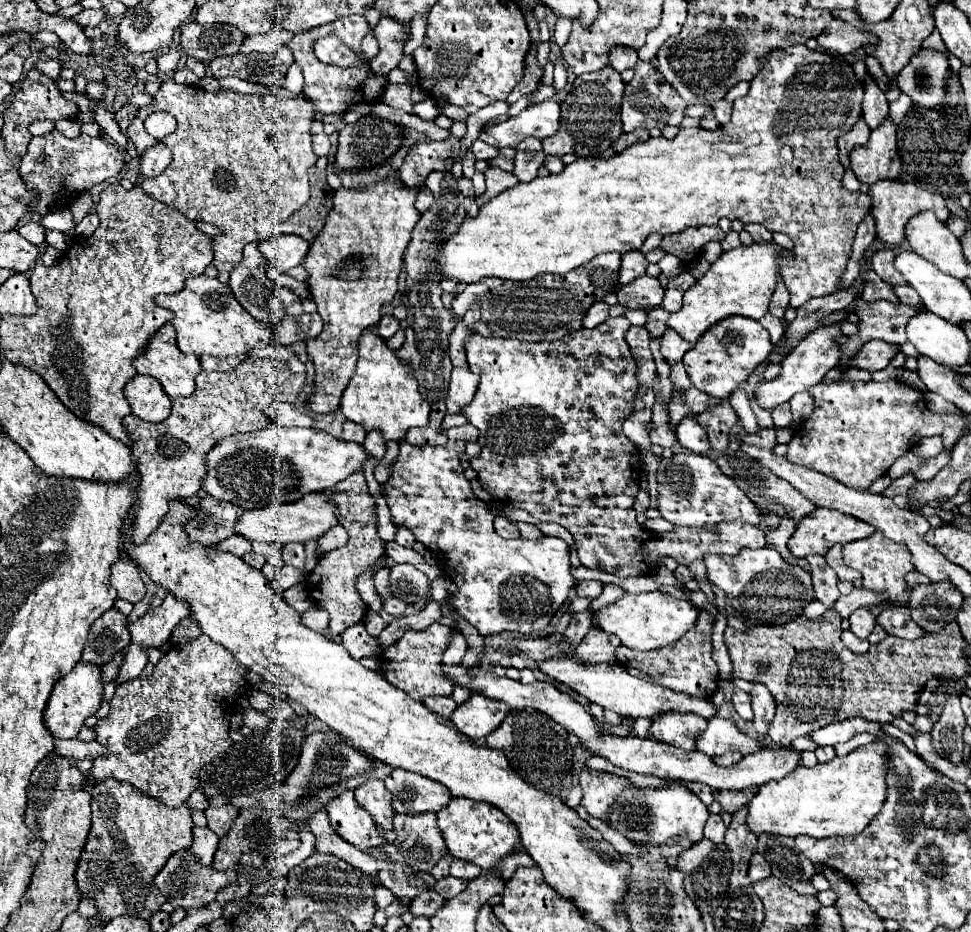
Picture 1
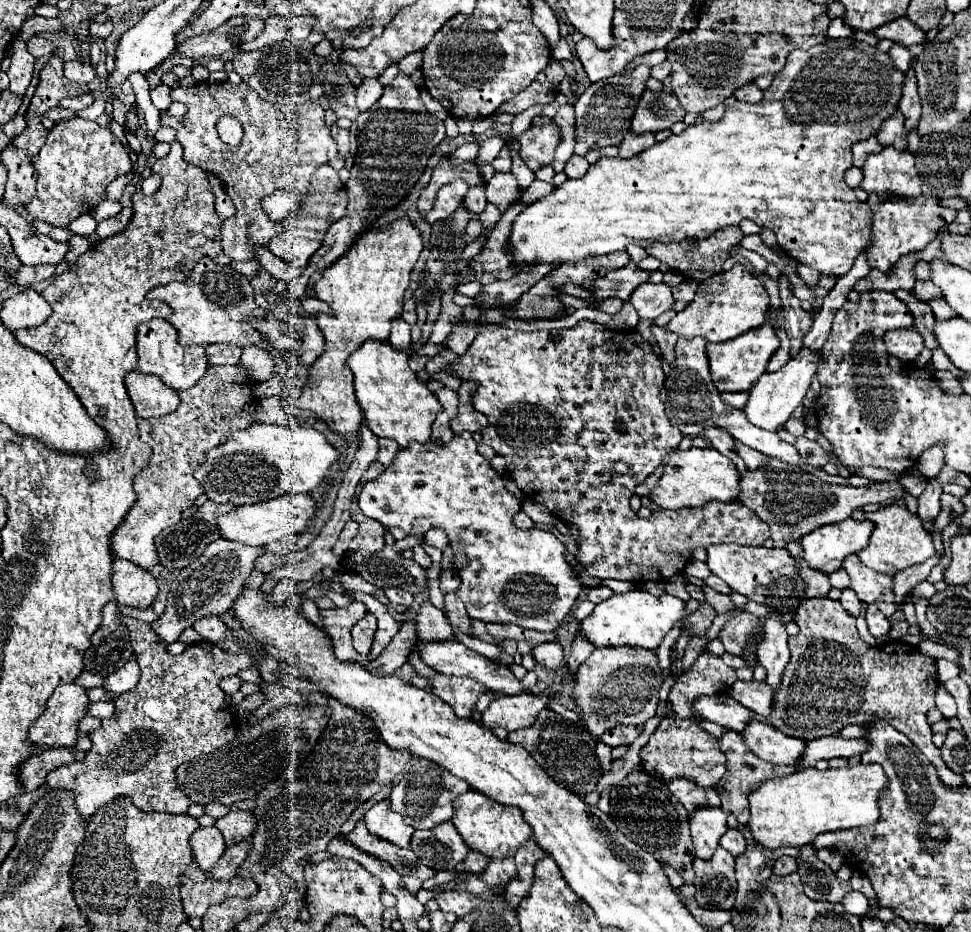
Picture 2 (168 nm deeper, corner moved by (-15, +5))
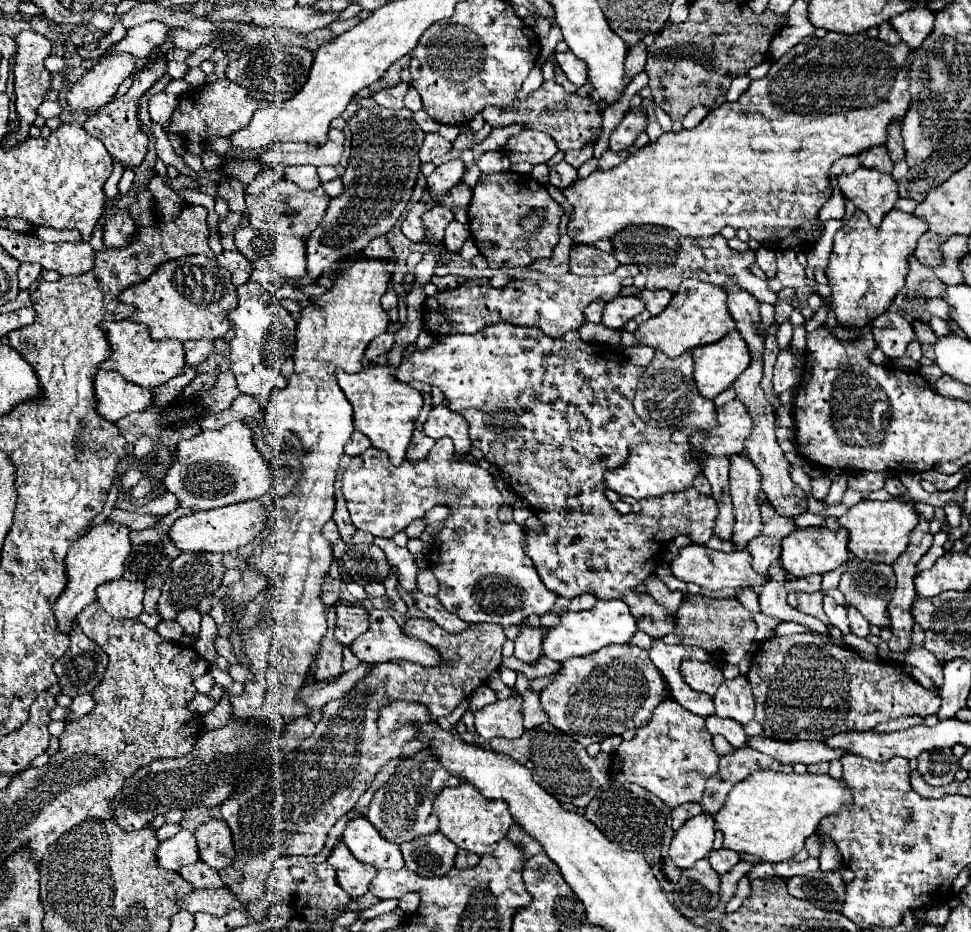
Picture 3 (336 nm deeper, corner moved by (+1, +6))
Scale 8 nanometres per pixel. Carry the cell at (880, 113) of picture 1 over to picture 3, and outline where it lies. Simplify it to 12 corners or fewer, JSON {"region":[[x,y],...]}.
{"region":[[884,145],[866,149],[860,165],[892,173],[892,161]]}

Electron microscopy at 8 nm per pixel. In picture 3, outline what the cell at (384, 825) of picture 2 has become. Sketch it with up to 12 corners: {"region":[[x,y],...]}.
{"region":[[364,817],[342,839],[356,859],[378,871],[404,867],[400,847]]}

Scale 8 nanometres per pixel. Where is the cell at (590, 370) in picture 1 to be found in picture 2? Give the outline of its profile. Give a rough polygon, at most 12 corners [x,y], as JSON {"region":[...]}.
{"region":[[590,320],[480,330],[482,444],[580,528],[576,574],[672,578],[754,510],[628,500],[682,432],[662,366]]}

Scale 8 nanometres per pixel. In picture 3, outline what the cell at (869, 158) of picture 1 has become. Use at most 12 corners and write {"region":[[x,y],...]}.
{"region":[[860,167],[838,187],[880,225],[898,201],[892,175]]}

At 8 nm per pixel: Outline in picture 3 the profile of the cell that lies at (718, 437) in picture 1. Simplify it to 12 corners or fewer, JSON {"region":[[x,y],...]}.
{"region":[[746,455],[730,457],[736,515],[732,543],[744,551],[762,533],[760,473]]}

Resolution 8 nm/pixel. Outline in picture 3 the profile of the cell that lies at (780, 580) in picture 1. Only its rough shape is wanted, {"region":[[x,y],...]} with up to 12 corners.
{"region":[[678,549],[670,571],[712,591],[766,583],[748,551]]}

